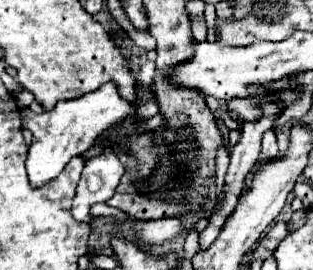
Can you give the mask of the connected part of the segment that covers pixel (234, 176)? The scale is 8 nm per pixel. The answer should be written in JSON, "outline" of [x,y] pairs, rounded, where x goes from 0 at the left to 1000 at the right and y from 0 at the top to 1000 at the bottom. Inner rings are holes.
{"outline":[[[853,367],[840,389],[847,389],[847,419],[840,419],[834,448],[821,448],[821,456],[776,456],[770,515],[757,522],[751,544],[738,544],[738,604],[732,604],[725,648],[719,648],[719,744],[712,744],[712,767],[706,767],[693,789],[681,789],[681,796],[668,804],[661,848],[636,870],[636,907],[642,907],[642,922],[661,922],[661,915],[693,885],[693,870],[700,870],[700,856],[706,856],[706,841],[712,841],[712,826],[719,826],[719,811],[725,811],[725,804],[744,789],[744,774],[757,767],[757,744],[764,744],[770,700],[776,700],[776,685],[783,685],[789,641],[796,641],[802,619],[834,589],[834,507],[840,507],[847,485],[859,485],[859,478],[872,470],[872,441],[879,441],[879,426],[898,411],[898,389],[885,389],[885,367],[879,367],[879,374],[872,374],[872,367]]]}

